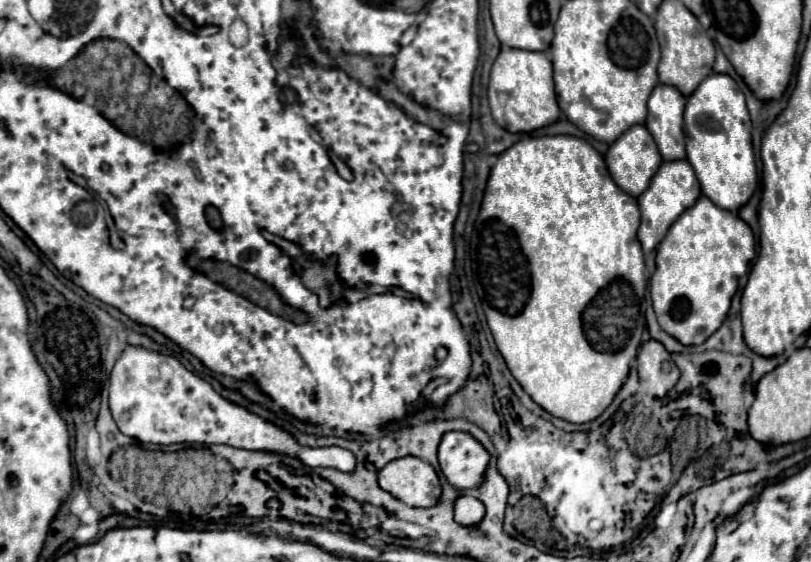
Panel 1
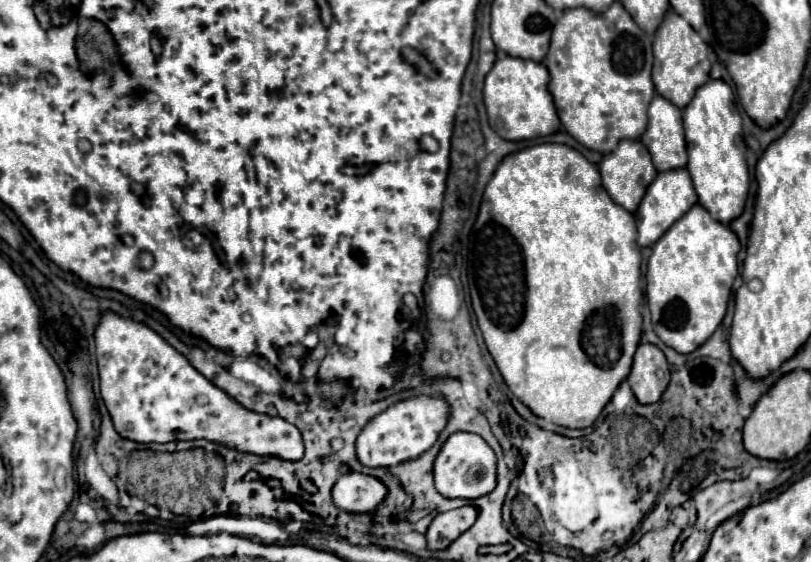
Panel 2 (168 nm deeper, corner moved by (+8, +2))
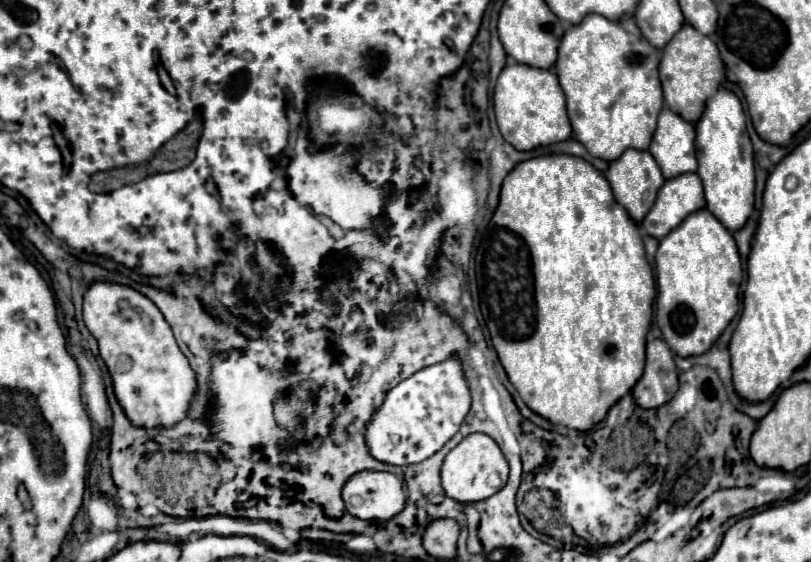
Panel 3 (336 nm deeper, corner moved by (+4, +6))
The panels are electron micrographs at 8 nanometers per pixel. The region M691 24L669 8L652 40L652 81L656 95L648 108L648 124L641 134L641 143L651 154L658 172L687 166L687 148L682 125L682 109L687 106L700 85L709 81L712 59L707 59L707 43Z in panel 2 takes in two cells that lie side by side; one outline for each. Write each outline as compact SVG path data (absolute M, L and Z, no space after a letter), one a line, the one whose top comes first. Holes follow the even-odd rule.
M670 8L665 12L653 36L652 81L656 94L669 99L679 109L684 109L695 95L695 90L710 79L712 59L707 59L707 43L699 36L702 36L701 32L693 29L689 22Z
M656 94L648 108L648 124L641 143L651 154L658 172L687 166L687 148L682 109Z

